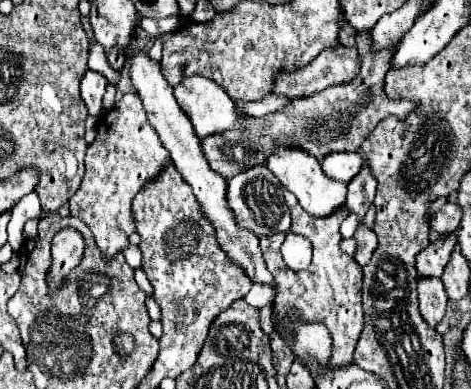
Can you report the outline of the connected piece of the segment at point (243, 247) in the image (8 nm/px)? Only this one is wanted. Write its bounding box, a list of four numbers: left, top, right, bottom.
[131,51,277,289]

